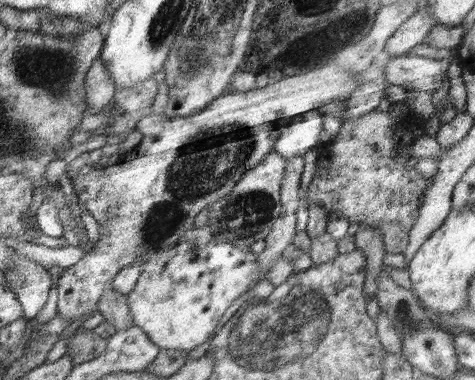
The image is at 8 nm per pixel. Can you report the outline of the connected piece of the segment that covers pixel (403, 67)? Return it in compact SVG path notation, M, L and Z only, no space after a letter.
M414 54L392 57L384 66L384 78L408 91L436 90L443 86L449 64L448 57L437 56L435 60Z

